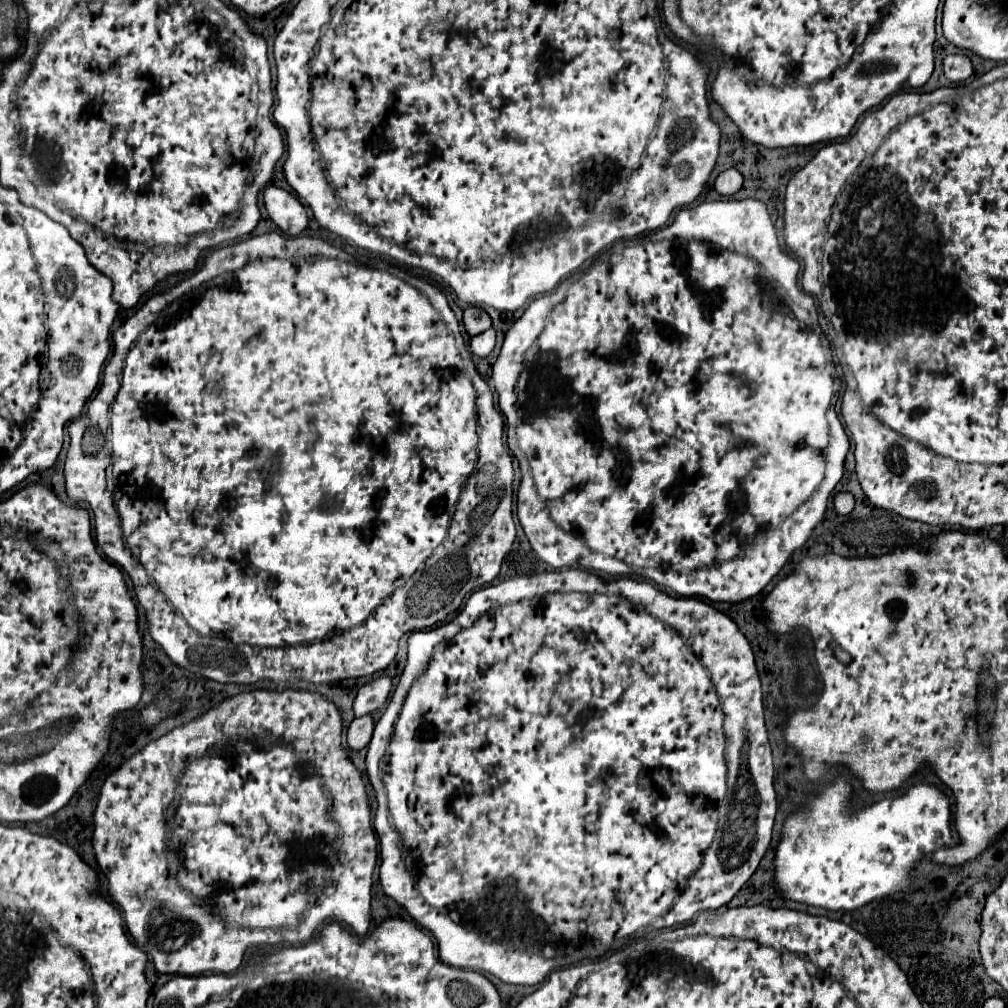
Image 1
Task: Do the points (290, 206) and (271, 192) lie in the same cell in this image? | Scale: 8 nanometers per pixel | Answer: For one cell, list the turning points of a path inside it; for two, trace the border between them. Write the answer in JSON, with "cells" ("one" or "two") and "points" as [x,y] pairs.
{"cells":"one","points":[[286,212]]}

